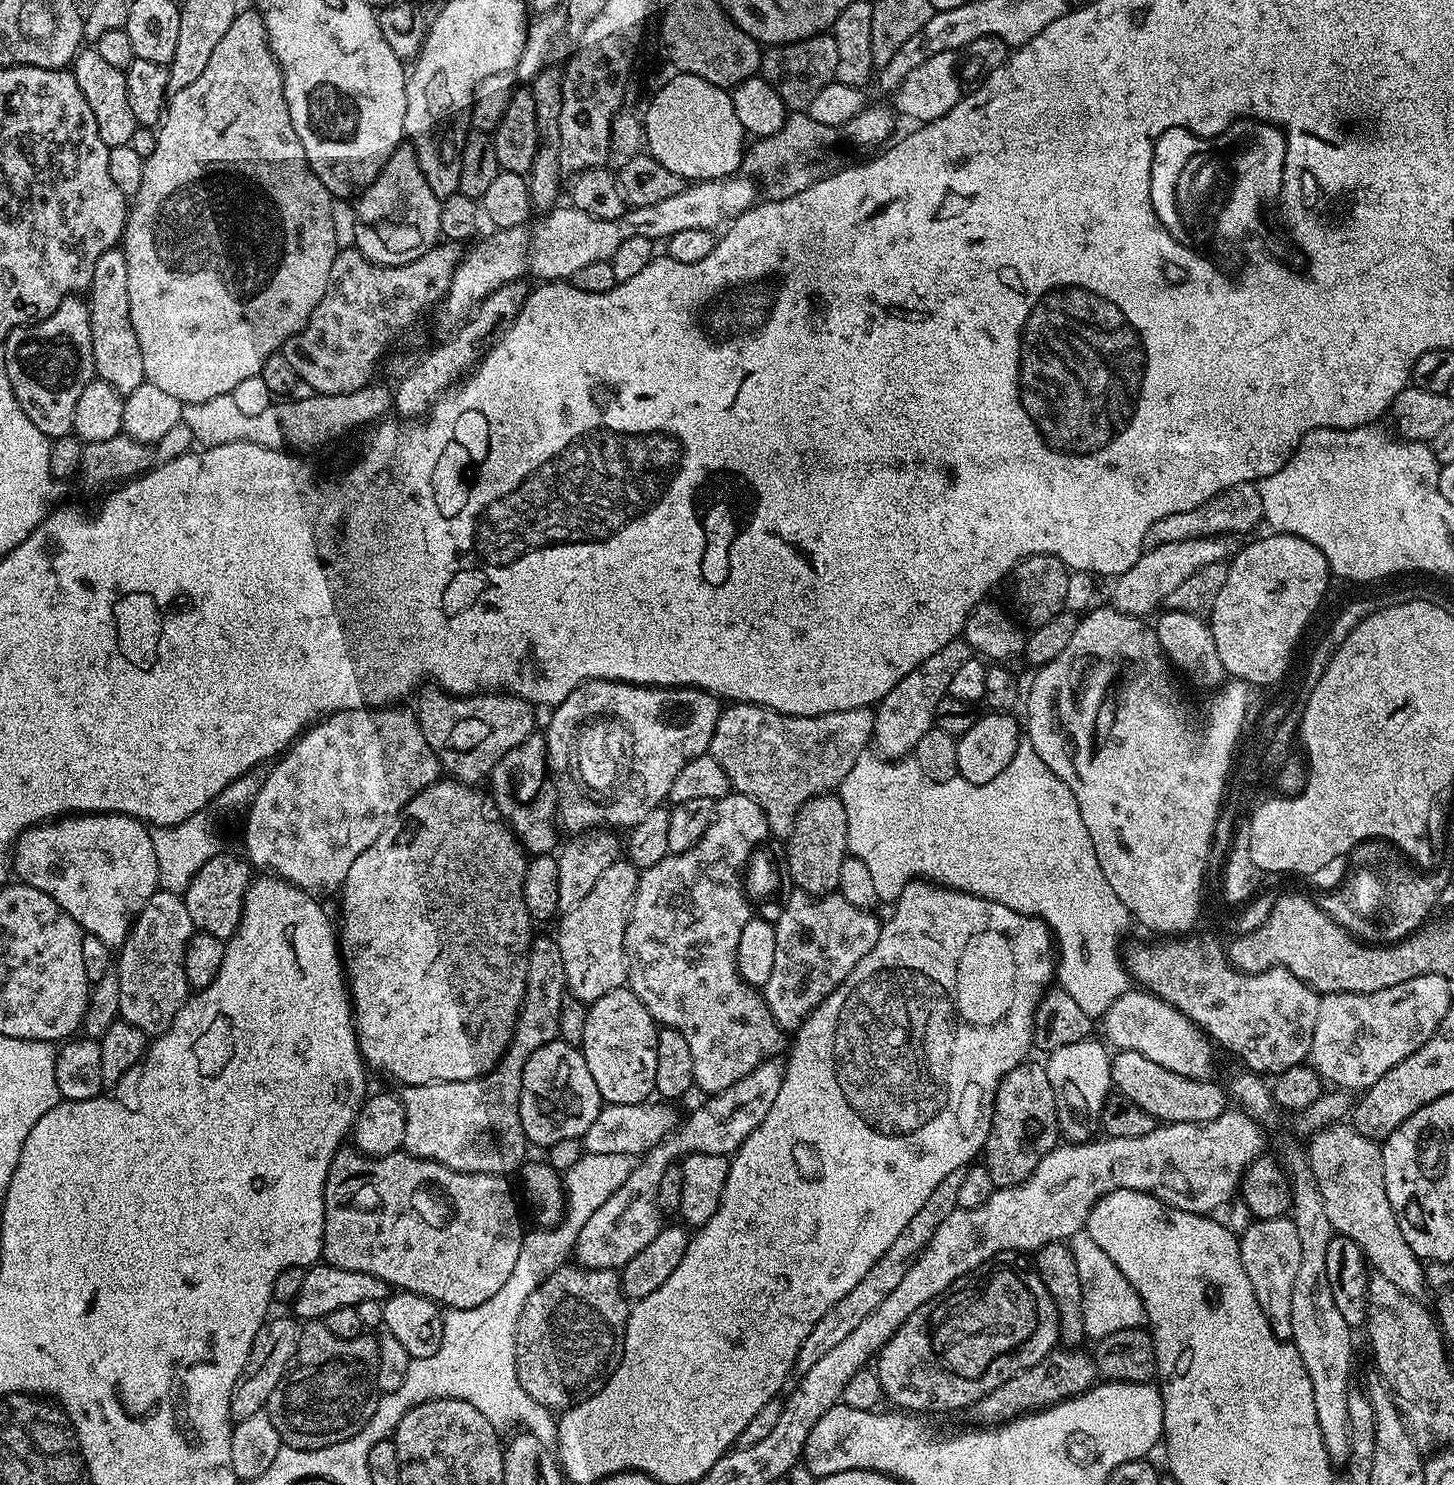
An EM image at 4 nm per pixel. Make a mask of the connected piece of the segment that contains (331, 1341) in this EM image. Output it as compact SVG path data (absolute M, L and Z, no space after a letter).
M308 1322L300 1328L294 1357L298 1366L293 1367L288 1375L283 1377L282 1382L276 1385L266 1405L270 1422L274 1422L274 1430L278 1430L281 1441L287 1447L309 1452L334 1446L338 1442L346 1442L366 1426L366 1422L374 1414L378 1399L376 1379L378 1378L379 1346L375 1339L371 1340L370 1336L365 1334L349 1340L334 1338L334 1334L326 1330L323 1322Z

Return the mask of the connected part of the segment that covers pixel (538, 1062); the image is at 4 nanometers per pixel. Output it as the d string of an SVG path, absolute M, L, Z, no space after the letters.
M557 1038L530 1054L530 1062L522 1070L520 1091L520 1121L529 1145L551 1146L583 1137L601 1107L600 1091L594 1086L583 1051L577 1045Z

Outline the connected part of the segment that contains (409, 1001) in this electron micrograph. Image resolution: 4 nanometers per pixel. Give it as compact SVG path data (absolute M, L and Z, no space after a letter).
M451 778L437 779L435 784L428 788L423 788L420 793L405 806L397 816L386 826L386 830L382 830L382 834L378 834L378 838L374 838L374 842L370 842L370 846L366 846L366 850L362 850L362 854L358 854L358 858L354 858L354 866L350 866L350 870L346 874L344 883L338 889L340 895L340 924L338 920L338 947L340 949L340 958L344 966L344 974L348 991L350 993L350 1003L354 1009L354 1027L356 1035L360 1042L360 1054L364 1057L364 1063L369 1069L372 1068L376 1072L385 1072L388 1076L393 1076L397 1080L397 1085L407 1086L410 1084L438 1084L445 1080L473 1080L479 1076L485 1076L491 1072L500 1060L504 1057L504 1051L508 1048L508 1043L512 1041L512 1031L516 1028L516 1020L520 1016L520 1007L524 1005L524 991L526 990L526 970L528 969L528 950L532 947L534 939L534 921L530 913L526 910L526 902L522 898L522 882L526 874L526 866L529 857L526 855L524 845L517 839L512 829L499 819L488 820L488 816L484 813L484 800L476 793L475 787L461 784L459 780Z

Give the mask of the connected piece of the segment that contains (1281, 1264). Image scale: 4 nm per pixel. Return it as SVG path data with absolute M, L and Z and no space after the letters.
M1287 1215L1269 1220L1253 1219L1239 1241L1246 1278L1250 1278L1250 1286L1254 1286L1254 1298L1258 1298L1258 1306L1262 1306L1270 1322L1270 1330L1274 1330L1279 1340L1291 1341L1294 1278L1298 1275L1298 1262L1302 1262L1302 1242L1294 1222Z

